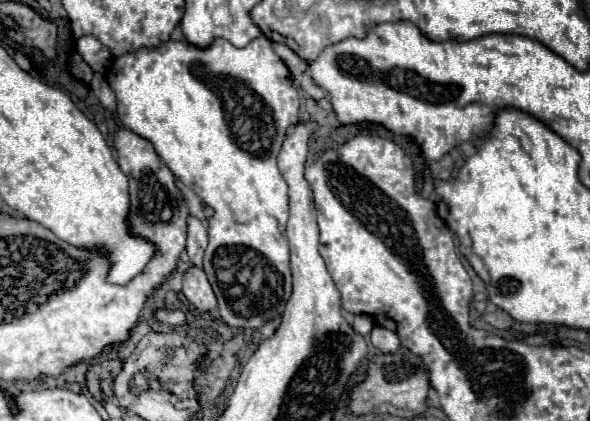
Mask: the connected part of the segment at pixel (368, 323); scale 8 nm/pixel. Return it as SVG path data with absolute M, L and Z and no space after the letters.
M358 314L356 318L354 318L354 330L358 332L358 334L362 334L362 336L366 336L372 328L374 328L374 320L372 320L372 316L368 316L368 314Z

